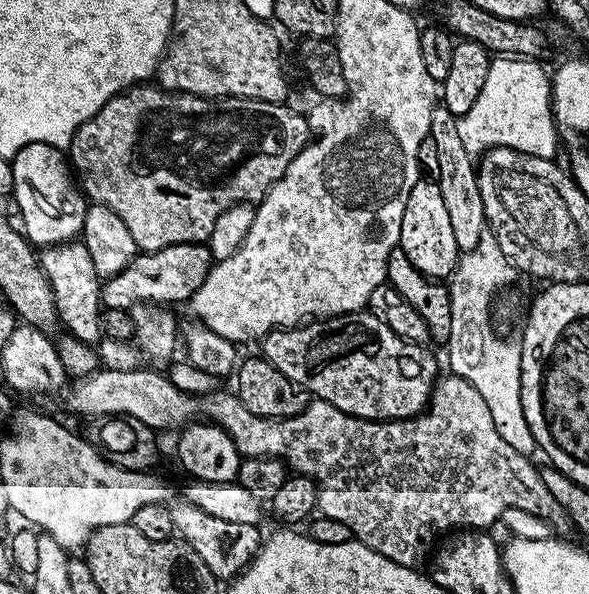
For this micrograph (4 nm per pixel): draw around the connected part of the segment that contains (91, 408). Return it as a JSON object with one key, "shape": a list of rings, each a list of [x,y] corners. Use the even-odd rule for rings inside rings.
{"shape":[[[100,367],[95,373],[77,378],[73,384],[69,386],[66,405],[82,417],[101,419],[123,413],[132,419],[140,419],[140,423],[155,431],[170,429],[173,425],[182,427],[191,419],[209,419],[229,435],[243,458],[276,457],[286,462],[287,470],[310,477],[318,485],[319,514],[323,513],[328,520],[343,525],[353,540],[392,559],[392,563],[400,563],[409,569],[421,566],[421,561],[427,560],[426,548],[435,544],[437,533],[445,534],[451,527],[485,530],[494,520],[501,518],[508,507],[532,511],[532,515],[540,515],[551,523],[557,523],[564,517],[560,503],[556,503],[556,499],[552,499],[552,491],[544,487],[538,465],[530,462],[527,454],[516,451],[516,447],[500,439],[500,431],[496,431],[496,423],[492,423],[492,415],[488,412],[488,403],[484,403],[480,391],[476,391],[476,387],[463,377],[439,376],[434,382],[429,405],[418,416],[402,417],[399,421],[369,421],[353,417],[332,407],[332,403],[317,399],[311,400],[310,405],[298,415],[284,419],[254,417],[233,392],[185,393],[174,385],[167,374],[165,377],[154,369]]]}

